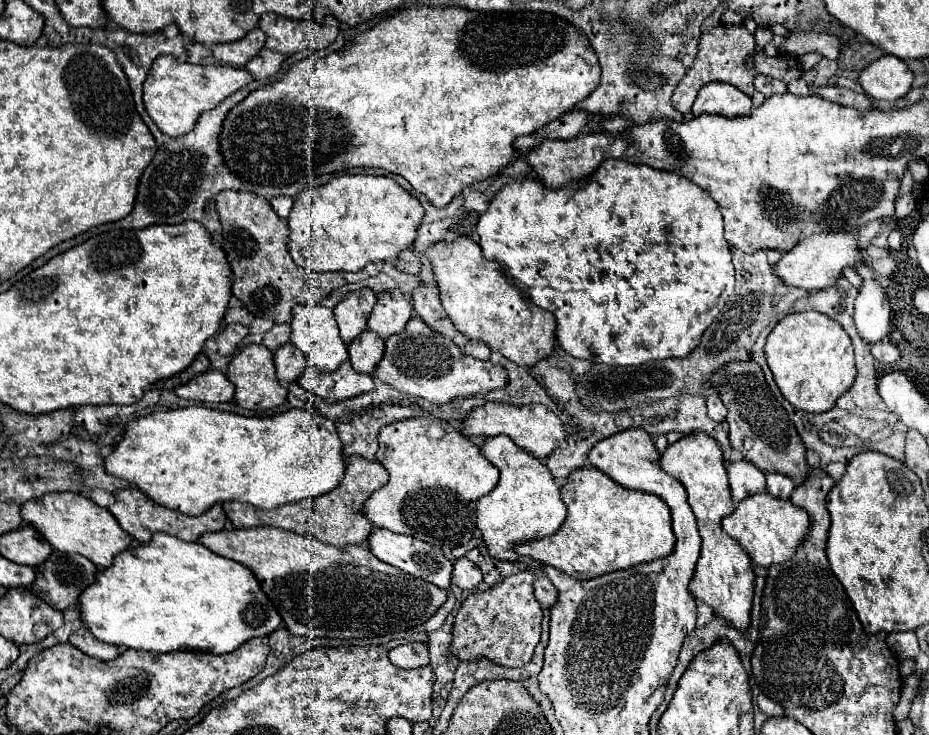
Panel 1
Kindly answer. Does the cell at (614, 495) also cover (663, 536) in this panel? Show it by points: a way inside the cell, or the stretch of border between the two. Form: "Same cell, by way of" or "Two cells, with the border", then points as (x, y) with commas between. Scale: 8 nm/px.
Same cell, by way of (637, 516)

